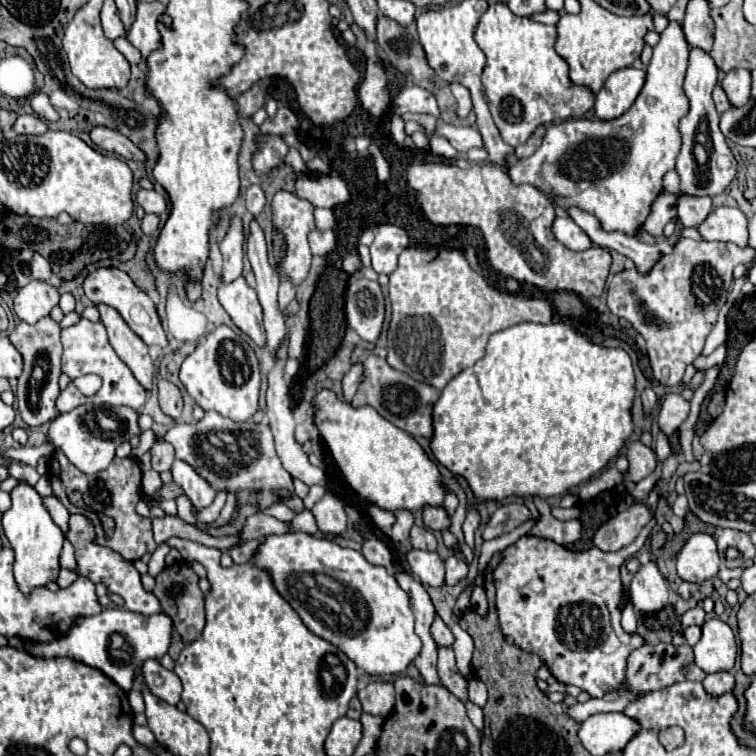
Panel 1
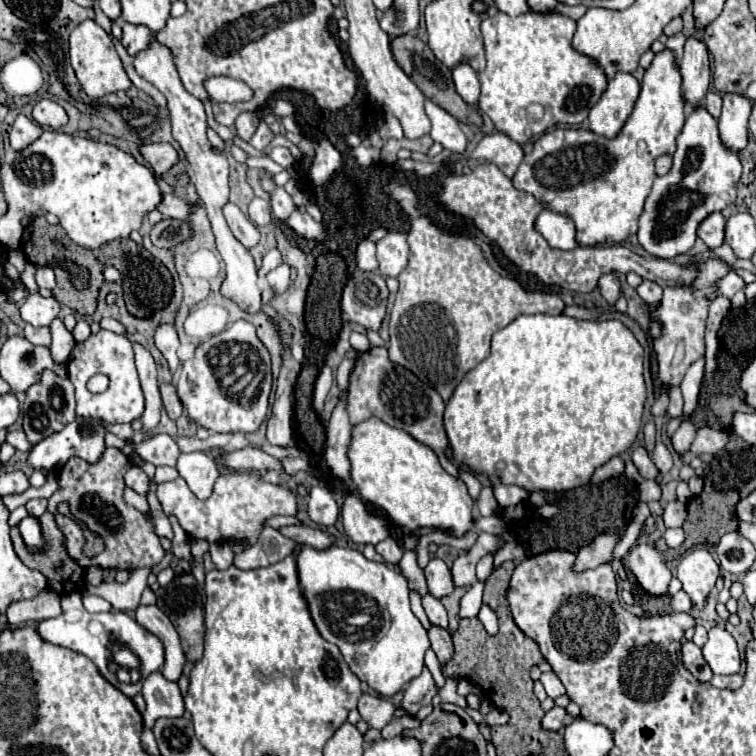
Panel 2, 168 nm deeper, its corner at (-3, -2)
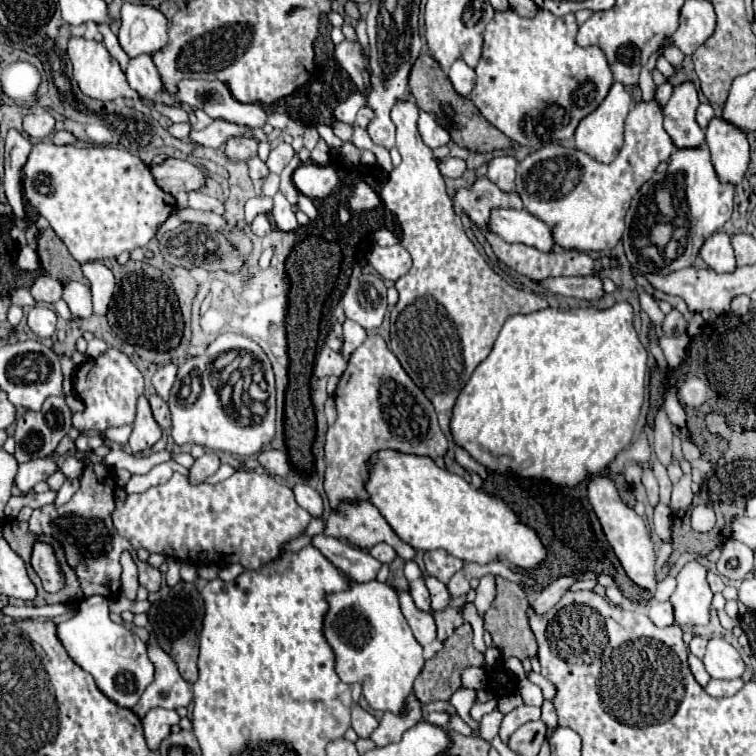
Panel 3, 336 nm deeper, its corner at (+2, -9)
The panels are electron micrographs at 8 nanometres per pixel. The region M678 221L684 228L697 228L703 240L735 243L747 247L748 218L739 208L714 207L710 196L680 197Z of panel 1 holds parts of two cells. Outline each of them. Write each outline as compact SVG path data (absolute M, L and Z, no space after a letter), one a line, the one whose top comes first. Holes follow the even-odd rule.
M686 196L680 197L678 202L678 221L684 228L699 229L700 223L705 222L706 218L714 210L710 196Z
M714 207L705 222L700 223L699 233L703 240L735 243L747 247L748 218L739 208Z

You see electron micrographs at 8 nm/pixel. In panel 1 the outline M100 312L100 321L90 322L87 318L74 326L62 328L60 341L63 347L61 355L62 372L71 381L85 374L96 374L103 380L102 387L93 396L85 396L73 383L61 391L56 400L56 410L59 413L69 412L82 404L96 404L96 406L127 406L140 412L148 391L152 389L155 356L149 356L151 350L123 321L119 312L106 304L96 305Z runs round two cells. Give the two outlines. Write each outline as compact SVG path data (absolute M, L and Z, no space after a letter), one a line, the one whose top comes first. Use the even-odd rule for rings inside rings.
M106 304L96 305L100 312L100 322L104 324L109 342L115 353L129 367L135 379L145 391L152 389L155 356L149 356L151 350L123 321L119 312Z
M82 317L81 321L74 326L62 328L60 341L63 347L61 355L62 372L67 374L71 381L85 376L85 374L96 374L102 378L103 384L95 395L85 396L75 384L69 383L56 400L56 410L59 410L59 413L69 412L77 406L82 406L82 404L127 406L127 408L140 412L145 405L148 391L145 391L129 367L121 361L121 358L113 350L104 324L100 321L90 322L87 318Z

